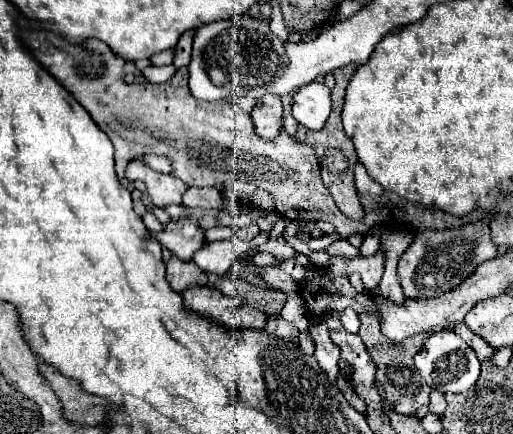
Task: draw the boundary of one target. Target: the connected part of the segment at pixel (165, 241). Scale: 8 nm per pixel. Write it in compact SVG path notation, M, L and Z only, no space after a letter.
M184 217L164 225L164 231L152 233L152 237L172 251L178 259L190 261L192 255L204 245L204 229L194 217Z

